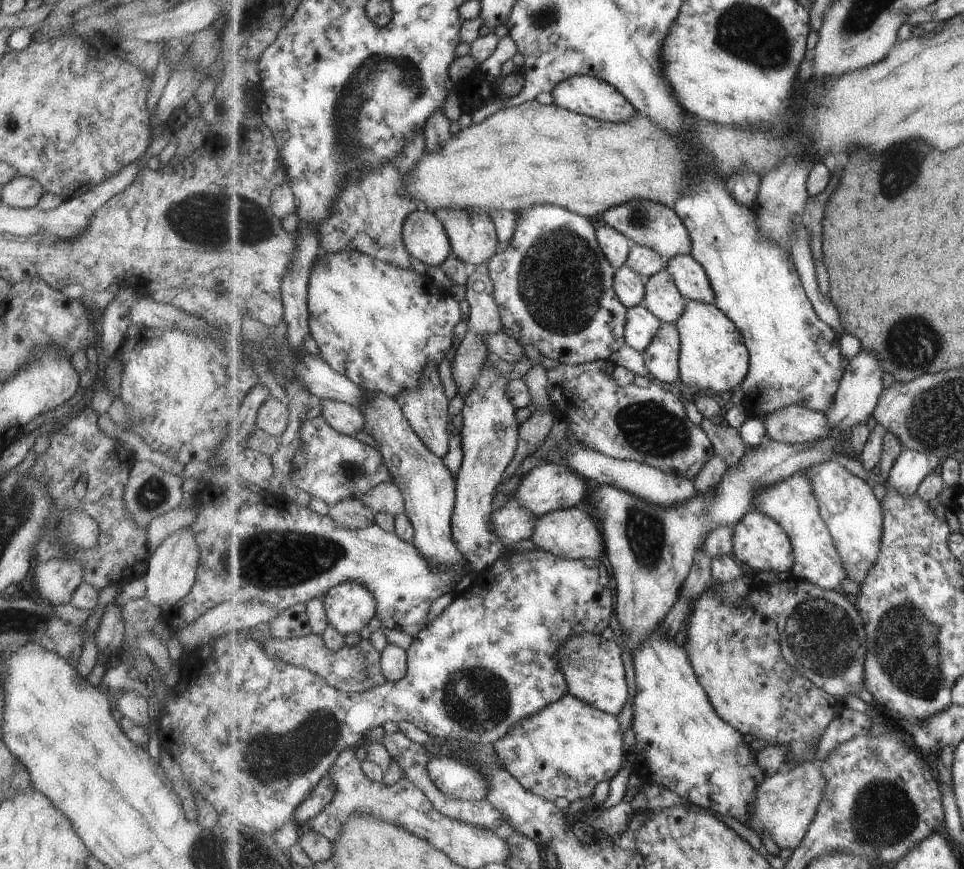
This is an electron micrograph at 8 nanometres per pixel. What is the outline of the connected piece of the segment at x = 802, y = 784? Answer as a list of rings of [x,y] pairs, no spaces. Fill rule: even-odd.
[[[819,760],[805,761],[790,771],[781,770],[773,776],[767,775],[757,787],[753,816],[747,826],[759,834],[768,832],[777,845],[796,851],[809,832],[821,802],[824,801],[826,776],[822,763]]]

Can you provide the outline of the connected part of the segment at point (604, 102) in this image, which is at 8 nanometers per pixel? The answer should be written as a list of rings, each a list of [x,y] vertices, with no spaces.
[[[573,75],[561,81],[551,94],[557,106],[602,121],[614,123],[631,121],[632,116],[637,112],[633,103],[616,86],[591,75]]]

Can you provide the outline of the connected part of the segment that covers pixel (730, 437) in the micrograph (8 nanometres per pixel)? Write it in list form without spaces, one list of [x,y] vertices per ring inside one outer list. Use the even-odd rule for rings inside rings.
[[[703,417],[703,421],[701,422],[702,427],[705,429],[705,432],[709,435],[709,438],[712,440],[714,450],[716,451],[716,454],[719,456],[722,456],[723,459],[726,460],[727,466],[728,467],[734,467],[737,466],[738,464],[741,464],[742,459],[744,456],[752,450],[752,448],[757,448],[757,447],[752,447],[741,438],[741,431],[737,427],[731,426],[725,422],[722,421],[720,425],[713,424],[713,420],[707,417]]]

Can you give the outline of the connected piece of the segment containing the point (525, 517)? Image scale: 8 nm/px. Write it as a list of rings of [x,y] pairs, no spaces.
[[[515,502],[507,508],[494,510],[492,514],[493,530],[508,544],[532,538],[536,531],[536,521],[532,510]]]

